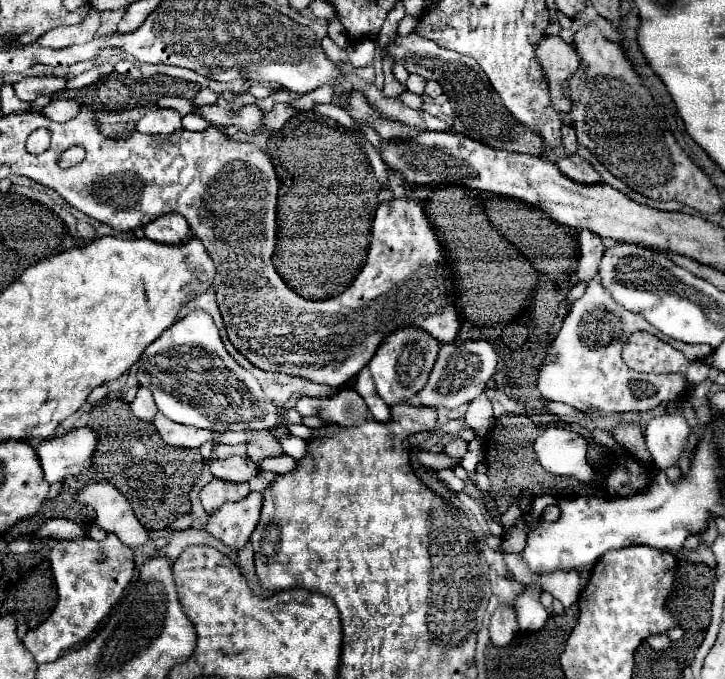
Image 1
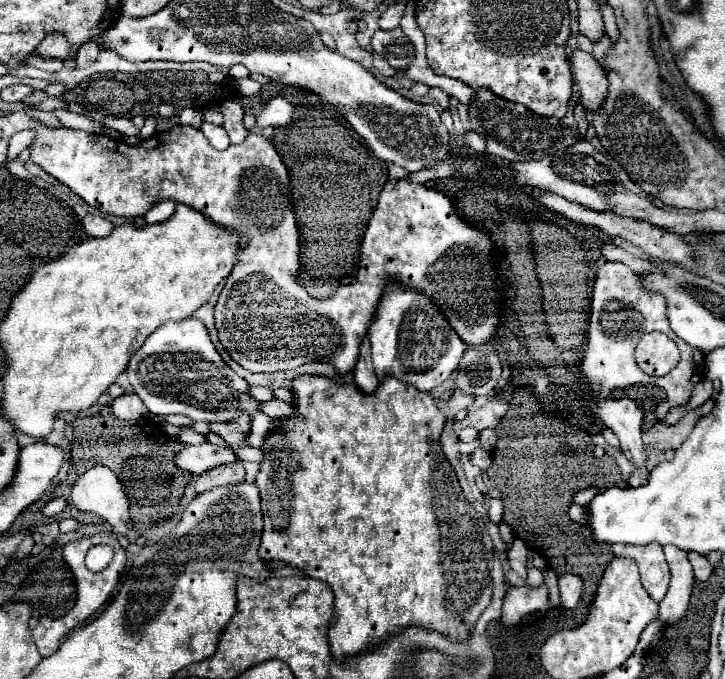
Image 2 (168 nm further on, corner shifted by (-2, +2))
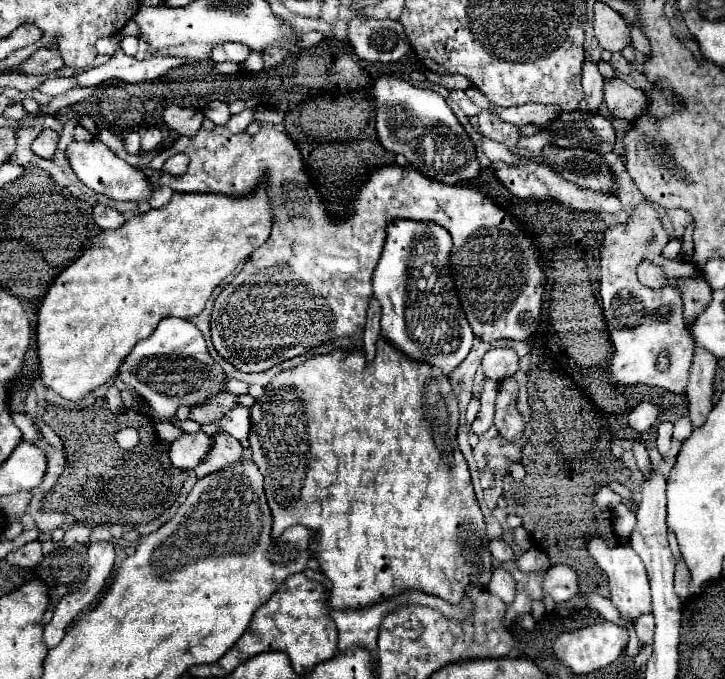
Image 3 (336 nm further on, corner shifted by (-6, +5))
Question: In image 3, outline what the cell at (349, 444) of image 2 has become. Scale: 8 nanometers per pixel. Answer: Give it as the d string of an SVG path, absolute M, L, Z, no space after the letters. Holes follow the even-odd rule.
M379 338L377 342L377 354L371 364L365 362L363 352L331 352L325 356L313 356L305 364L283 370L275 380L267 386L267 396L259 400L257 406L251 408L255 418L259 418L259 424L265 426L251 426L251 450L253 450L253 462L265 476L265 496L271 508L273 516L273 528L271 536L281 536L289 526L301 524L307 530L311 530L309 550L313 558L319 562L323 574L331 580L331 596L329 596L329 608L331 610L363 610L373 606L375 602L383 602L393 598L395 594L407 592L407 590L421 590L425 594L435 594L437 598L447 600L449 604L461 604L465 598L465 588L485 588L493 574L493 556L489 552L489 538L485 532L485 522L481 508L477 504L467 462L463 454L459 452L455 434L459 424L459 408L457 400L453 396L453 390L449 386L449 378L443 376L443 372L435 366L417 364L415 360L409 360L399 350L393 350L393 346Z

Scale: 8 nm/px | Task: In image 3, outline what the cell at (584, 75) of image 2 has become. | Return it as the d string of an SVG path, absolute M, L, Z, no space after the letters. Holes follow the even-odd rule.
M619 76L603 80L603 98L605 98L607 110L615 118L623 118L623 120L635 120L639 114L643 114L647 104L643 90L631 88Z

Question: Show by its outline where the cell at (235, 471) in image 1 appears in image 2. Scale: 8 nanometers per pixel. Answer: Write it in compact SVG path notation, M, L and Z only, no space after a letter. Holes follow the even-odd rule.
M203 443L203 445L197 445L197 447L183 447L175 455L173 461L179 469L189 471L193 475L199 475L207 469L237 461L237 455L227 447L217 447L217 445L211 445L211 443Z

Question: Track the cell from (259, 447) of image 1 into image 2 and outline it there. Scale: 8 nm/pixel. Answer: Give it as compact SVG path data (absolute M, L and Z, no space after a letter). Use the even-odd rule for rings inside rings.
M243 413L233 421L225 423L209 423L209 429L221 435L231 445L247 445L247 429L249 429L249 417Z

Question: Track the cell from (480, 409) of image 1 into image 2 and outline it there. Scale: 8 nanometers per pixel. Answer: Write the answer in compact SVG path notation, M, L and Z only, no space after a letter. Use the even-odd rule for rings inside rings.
M485 429L485 431L479 433L479 439L481 439L481 447L483 447L485 451L491 453L491 451L495 449L495 443L497 443L497 435L495 435L495 431Z

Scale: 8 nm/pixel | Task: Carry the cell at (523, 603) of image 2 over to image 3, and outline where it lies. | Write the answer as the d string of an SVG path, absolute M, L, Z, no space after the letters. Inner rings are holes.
M551 566L545 574L543 580L543 596L553 598L555 602L565 602L571 600L573 596L577 596L579 592L579 584L577 584L577 574L573 568L569 566Z

